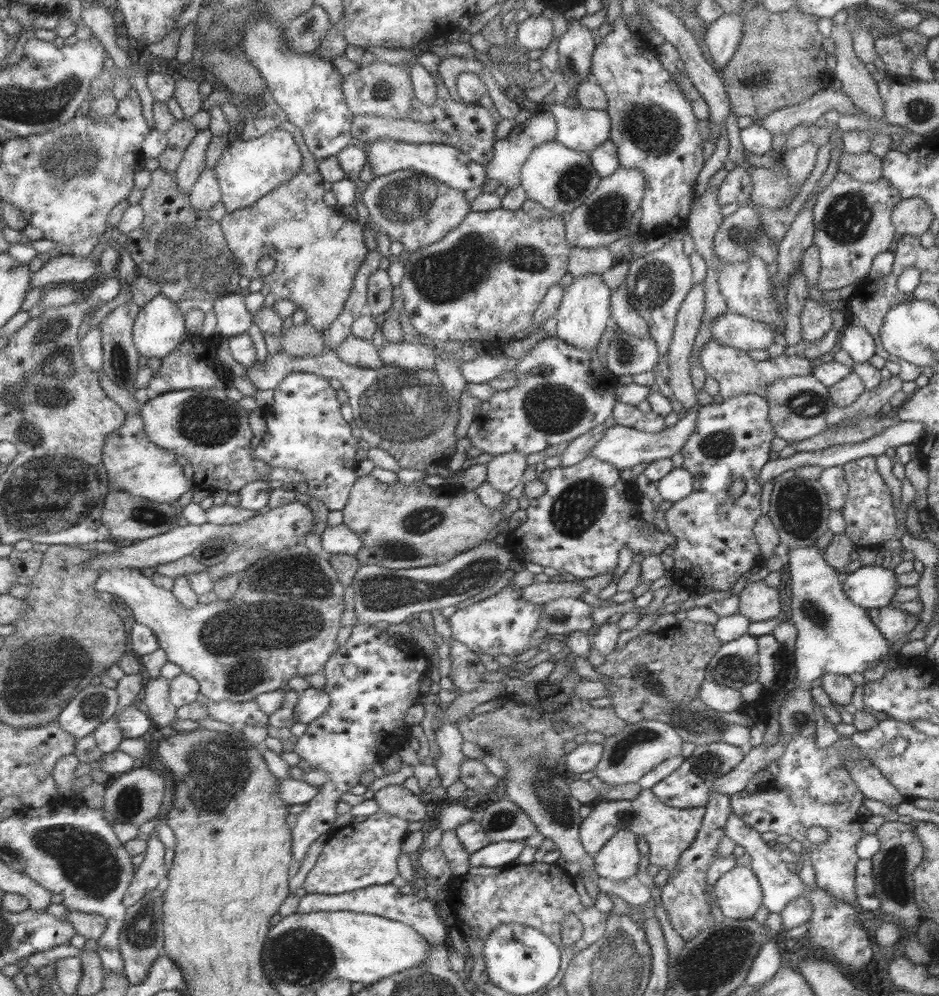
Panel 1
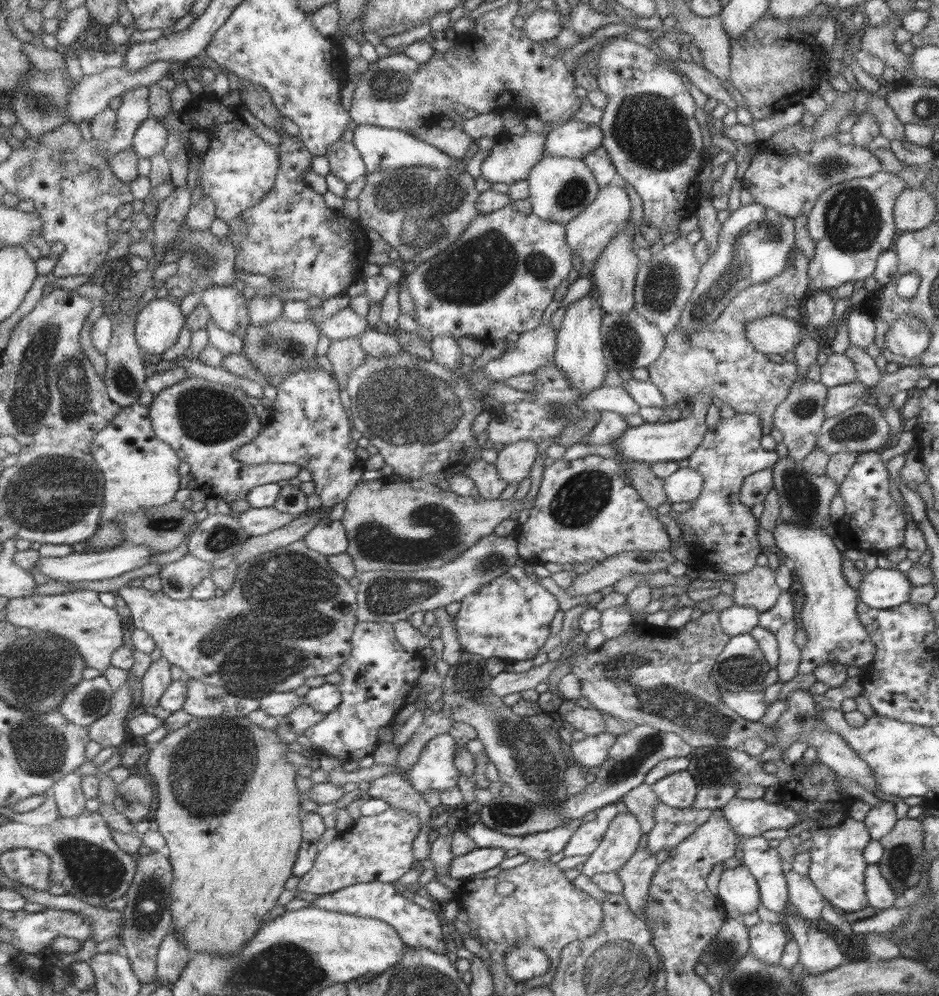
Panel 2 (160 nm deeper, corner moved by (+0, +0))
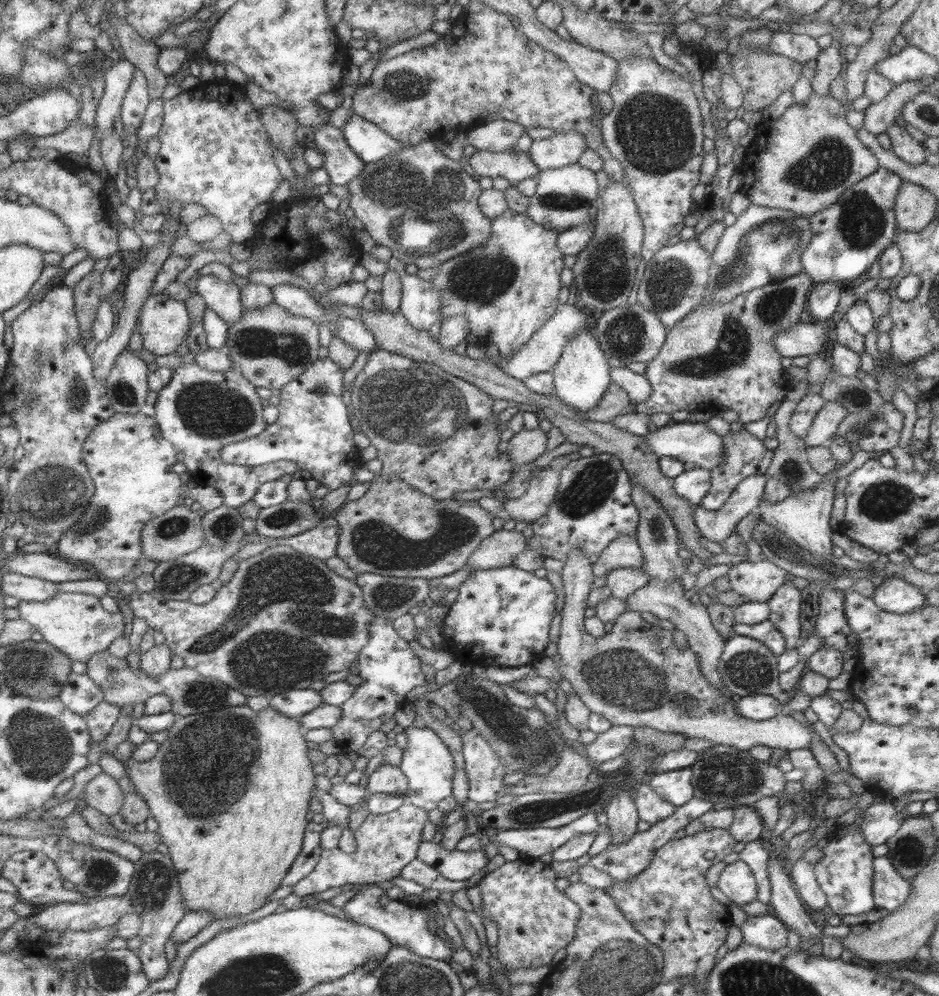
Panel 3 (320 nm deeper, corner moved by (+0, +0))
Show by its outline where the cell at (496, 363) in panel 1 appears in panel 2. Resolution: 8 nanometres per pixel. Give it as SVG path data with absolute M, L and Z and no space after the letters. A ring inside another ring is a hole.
M550 323L523 332L517 342L499 358L487 361L481 369L495 381L504 381L519 374L535 372L546 362L552 362L555 351L555 330Z

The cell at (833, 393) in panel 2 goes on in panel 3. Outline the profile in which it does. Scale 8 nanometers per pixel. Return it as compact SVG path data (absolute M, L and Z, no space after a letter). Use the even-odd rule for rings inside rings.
M824 402L823 407L813 418L813 424L808 426L803 438L806 447L827 445L839 425L839 422L847 416L847 411L835 402Z

